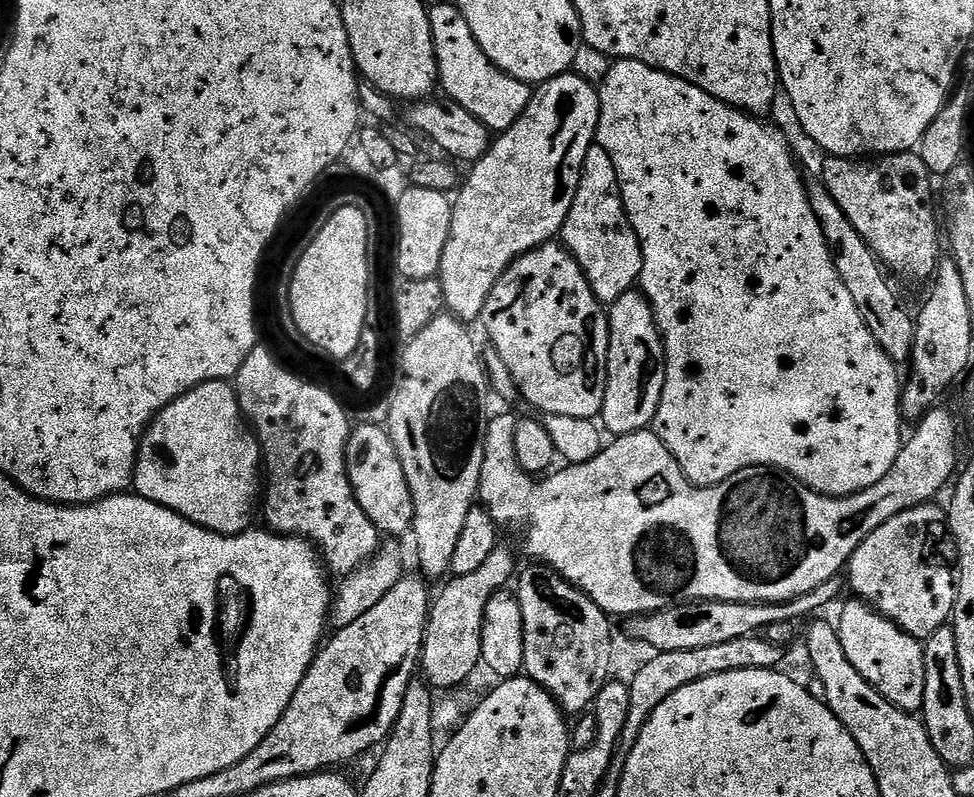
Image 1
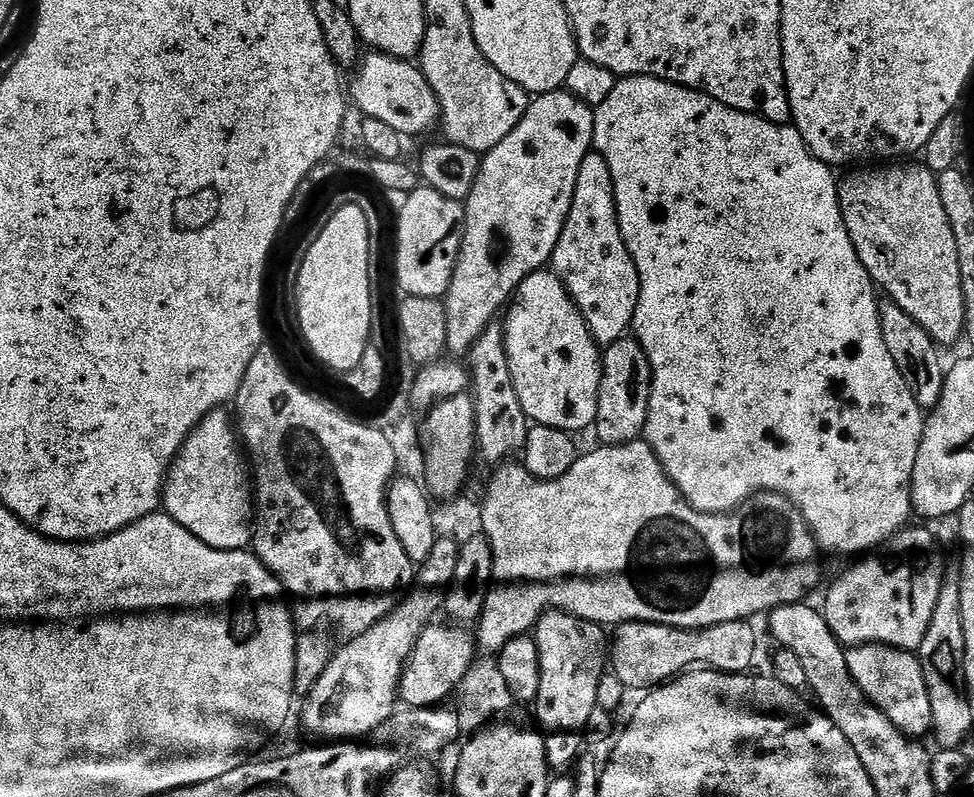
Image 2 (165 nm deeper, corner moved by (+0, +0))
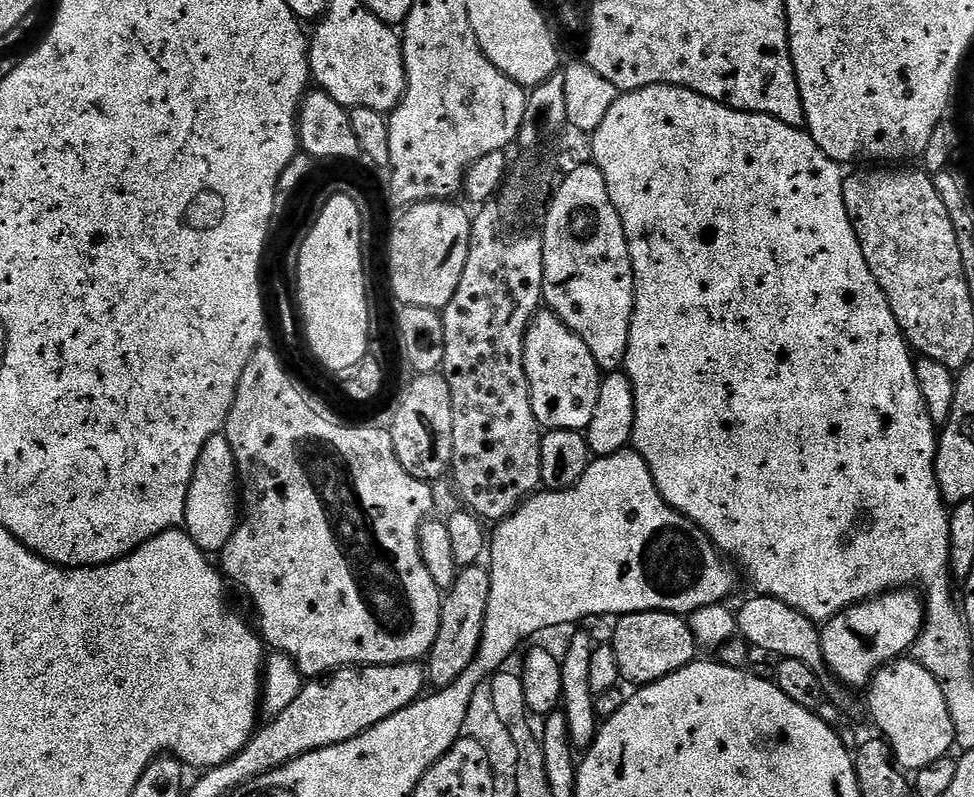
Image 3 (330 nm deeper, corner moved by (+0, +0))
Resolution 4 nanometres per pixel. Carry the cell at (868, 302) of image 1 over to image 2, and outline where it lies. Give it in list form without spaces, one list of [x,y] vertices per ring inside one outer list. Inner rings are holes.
[[[891,302],[880,304],[880,325],[886,350],[890,350],[890,358],[894,358],[902,378],[906,378],[906,386],[910,394],[914,394],[914,402],[918,402],[918,406],[925,410],[935,408],[944,389],[946,375],[945,365],[940,365],[941,349],[936,341],[930,333],[922,330],[922,326],[918,326],[918,322],[914,322],[914,318],[910,318],[910,314],[906,314],[906,310]]]

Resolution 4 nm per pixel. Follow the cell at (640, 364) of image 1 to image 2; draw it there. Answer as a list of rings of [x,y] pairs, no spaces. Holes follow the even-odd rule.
[[[625,338],[607,345],[602,352],[602,378],[598,394],[598,414],[594,433],[601,445],[629,444],[643,433],[648,417],[652,389],[652,367],[635,338]]]

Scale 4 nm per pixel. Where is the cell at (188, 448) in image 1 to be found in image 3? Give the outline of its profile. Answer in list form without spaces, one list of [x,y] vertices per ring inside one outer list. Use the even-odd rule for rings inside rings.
[[[227,435],[215,436],[206,444],[196,473],[190,486],[190,494],[186,502],[186,514],[183,527],[189,536],[205,554],[219,554],[223,552],[226,542],[232,537],[238,523],[238,508],[232,500],[224,500],[232,492],[232,483],[238,480],[236,459]]]

